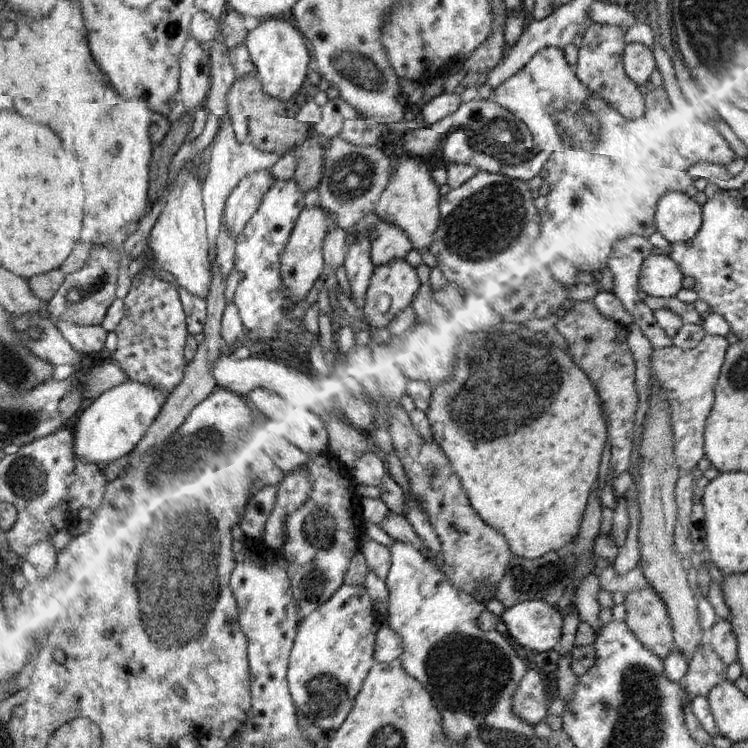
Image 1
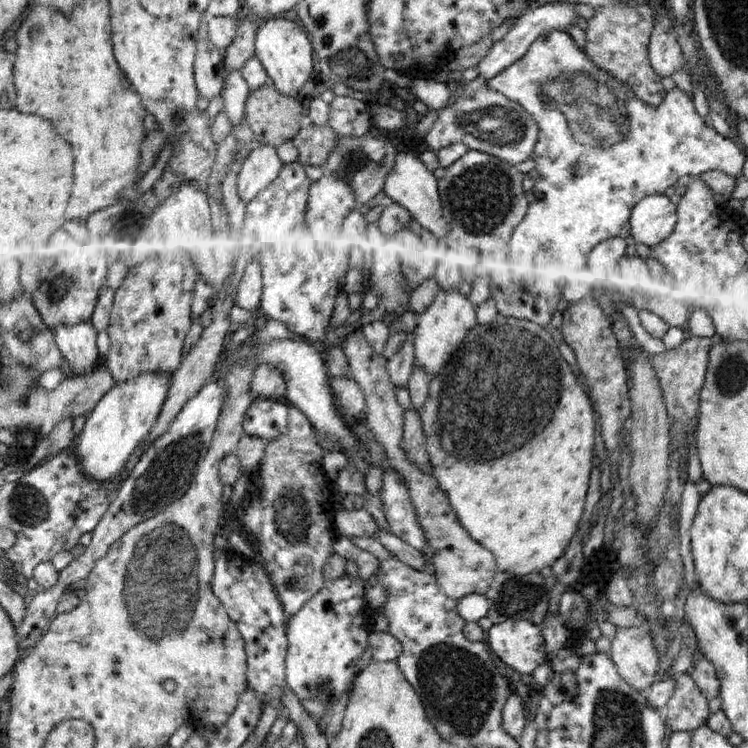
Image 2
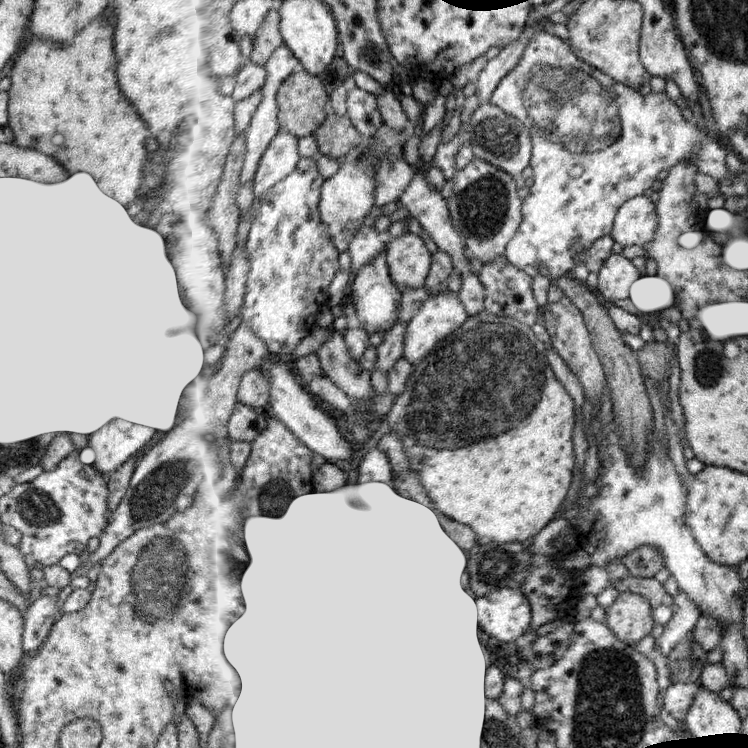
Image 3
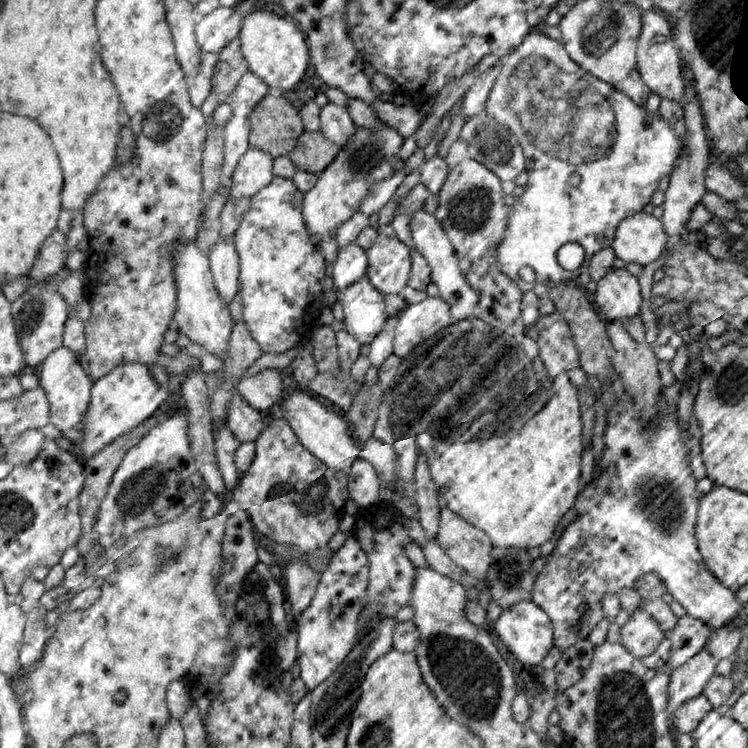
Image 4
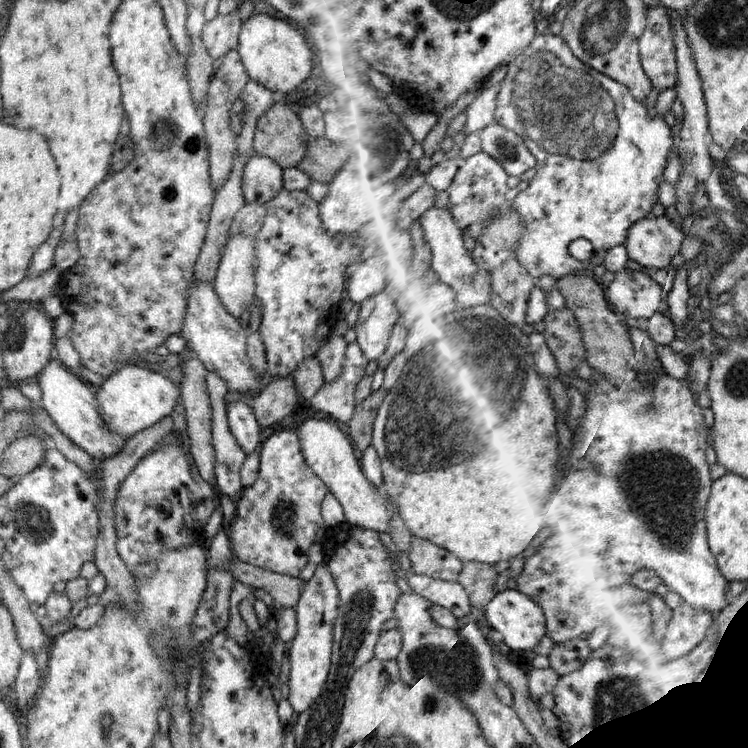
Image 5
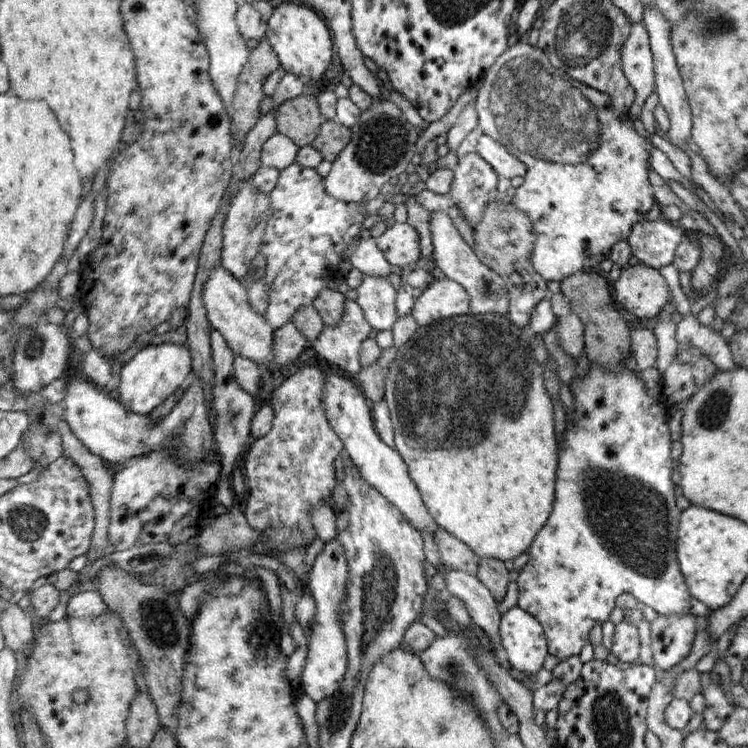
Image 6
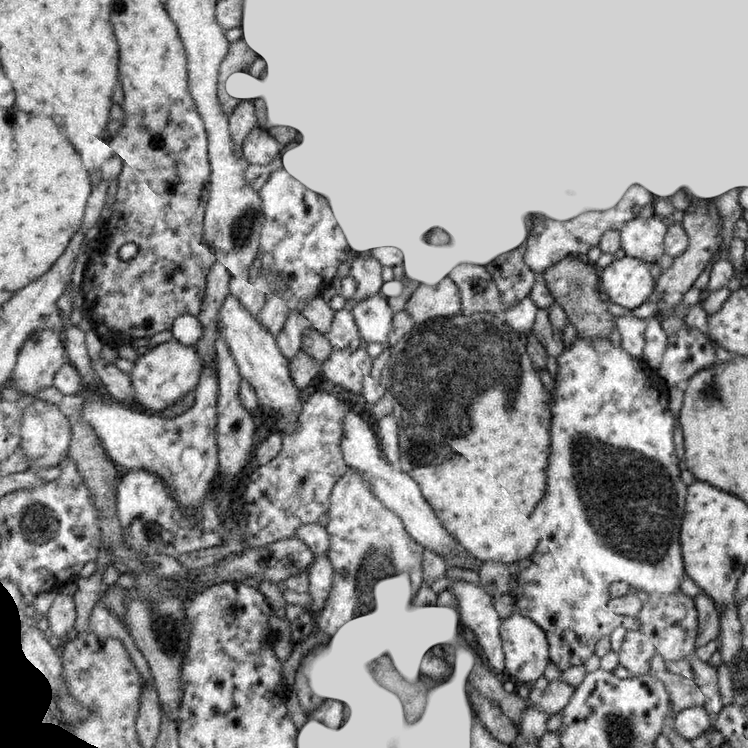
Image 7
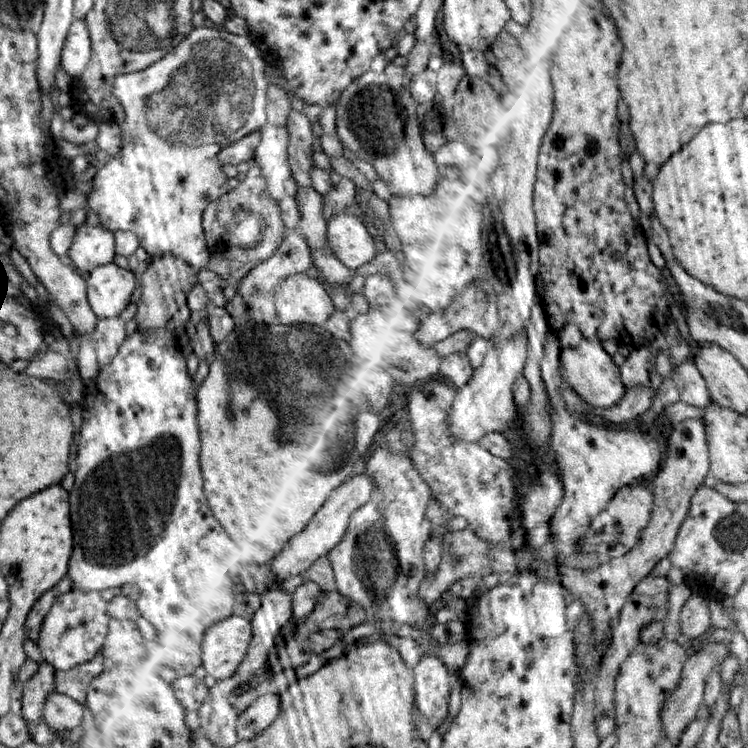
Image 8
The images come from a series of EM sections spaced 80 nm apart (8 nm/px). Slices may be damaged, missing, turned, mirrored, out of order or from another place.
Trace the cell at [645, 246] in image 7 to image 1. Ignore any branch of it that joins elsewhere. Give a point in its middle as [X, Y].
[680, 219]

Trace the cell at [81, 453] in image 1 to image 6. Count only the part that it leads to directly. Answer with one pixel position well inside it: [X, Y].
[150, 377]

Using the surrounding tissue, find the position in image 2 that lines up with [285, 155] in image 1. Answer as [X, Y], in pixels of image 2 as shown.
[284, 144]

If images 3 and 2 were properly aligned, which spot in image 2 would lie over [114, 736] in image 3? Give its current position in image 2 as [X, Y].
[109, 740]

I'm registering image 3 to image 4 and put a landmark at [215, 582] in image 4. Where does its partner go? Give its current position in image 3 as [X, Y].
[201, 587]

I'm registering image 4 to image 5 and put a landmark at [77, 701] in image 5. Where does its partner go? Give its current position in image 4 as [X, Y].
[79, 679]

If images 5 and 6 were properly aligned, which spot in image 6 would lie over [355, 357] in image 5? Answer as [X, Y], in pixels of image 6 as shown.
[359, 316]

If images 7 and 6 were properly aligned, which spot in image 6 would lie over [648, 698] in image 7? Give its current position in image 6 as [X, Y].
[636, 689]

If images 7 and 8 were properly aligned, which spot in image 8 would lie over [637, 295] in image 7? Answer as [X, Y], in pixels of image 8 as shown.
[101, 301]

